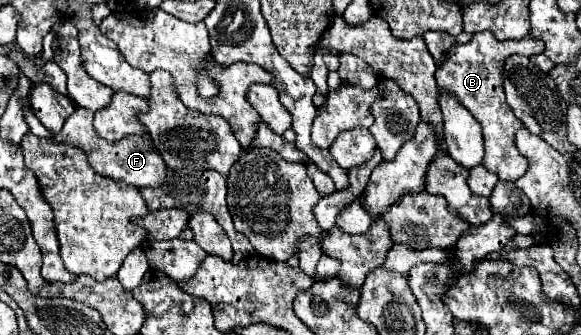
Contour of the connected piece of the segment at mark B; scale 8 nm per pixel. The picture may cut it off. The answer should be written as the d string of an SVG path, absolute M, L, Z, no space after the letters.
M479 32L471 38L471 42L455 44L451 50L447 50L443 62L437 66L435 78L439 94L455 96L459 104L463 104L483 126L483 138L485 138L483 166L489 172L495 172L499 180L515 182L529 168L527 158L515 148L515 132L523 124L505 102L505 94L501 88L503 62L511 54L539 54L539 52L543 52L543 42L539 42L537 38L525 36L521 40L499 42L491 32Z

